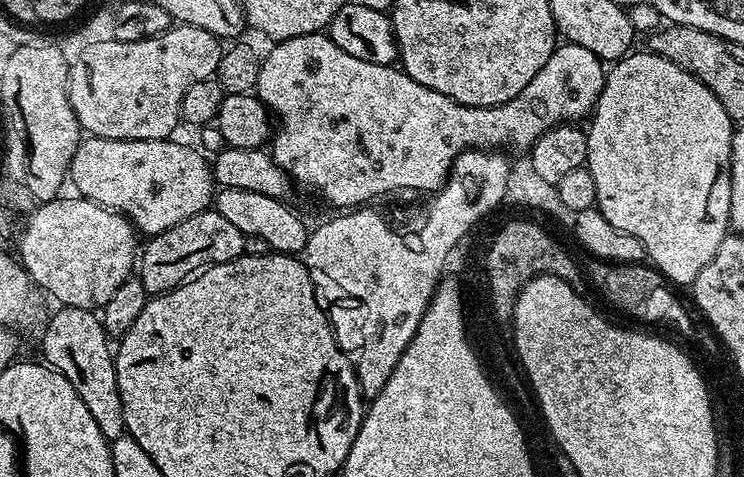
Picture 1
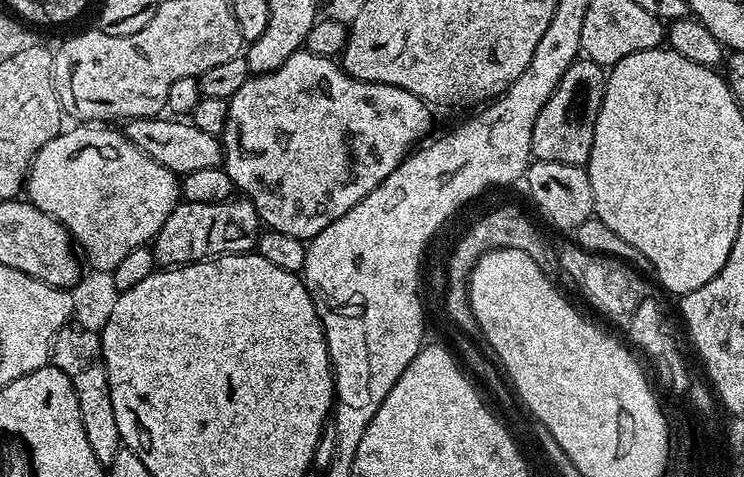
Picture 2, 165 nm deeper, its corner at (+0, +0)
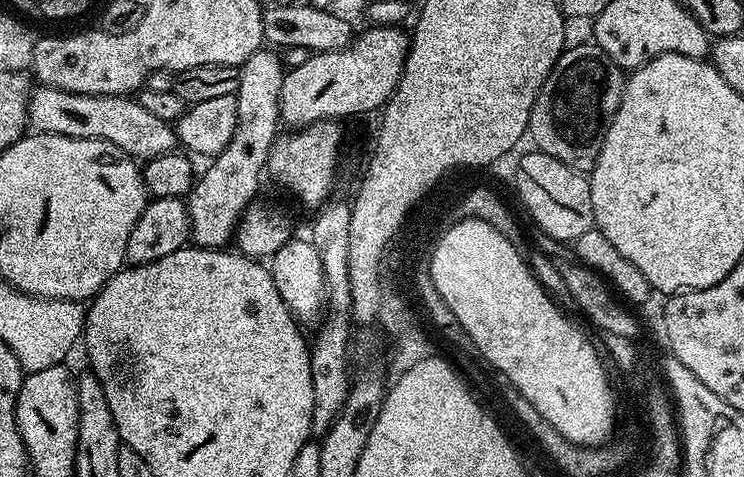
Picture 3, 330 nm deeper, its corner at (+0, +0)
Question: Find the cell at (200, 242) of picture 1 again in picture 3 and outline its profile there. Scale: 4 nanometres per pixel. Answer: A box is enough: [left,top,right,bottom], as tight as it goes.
[186,46,286,249]

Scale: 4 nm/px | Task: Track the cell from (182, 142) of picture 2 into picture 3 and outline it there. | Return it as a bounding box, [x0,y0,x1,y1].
[28,86,178,162]

